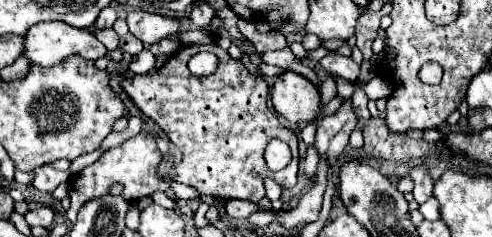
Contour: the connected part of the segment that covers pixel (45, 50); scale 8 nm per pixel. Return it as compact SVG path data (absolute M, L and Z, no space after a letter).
M41 22L25 36L25 56L39 66L55 66L63 58L77 54L87 60L105 56L105 46L85 30L65 22Z

